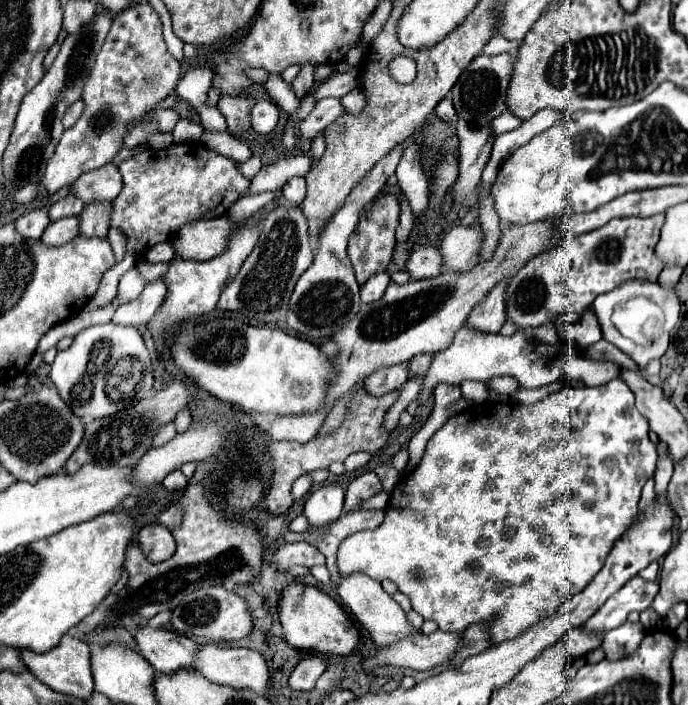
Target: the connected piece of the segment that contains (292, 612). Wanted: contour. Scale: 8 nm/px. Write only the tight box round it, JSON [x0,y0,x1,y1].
[277,581,359,655]

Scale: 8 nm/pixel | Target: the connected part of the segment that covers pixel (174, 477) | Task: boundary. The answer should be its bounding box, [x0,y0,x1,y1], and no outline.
[163,471,187,491]

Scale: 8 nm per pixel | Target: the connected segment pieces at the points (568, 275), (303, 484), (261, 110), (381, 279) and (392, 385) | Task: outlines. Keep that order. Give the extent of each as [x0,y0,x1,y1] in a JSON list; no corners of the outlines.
[[507,213,665,327],[291,475,311,499],[251,101,279,133],[361,273,389,303],[363,363,409,395]]

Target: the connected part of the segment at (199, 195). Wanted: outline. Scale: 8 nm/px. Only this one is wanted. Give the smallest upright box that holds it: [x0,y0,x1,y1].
[85,143,251,311]

